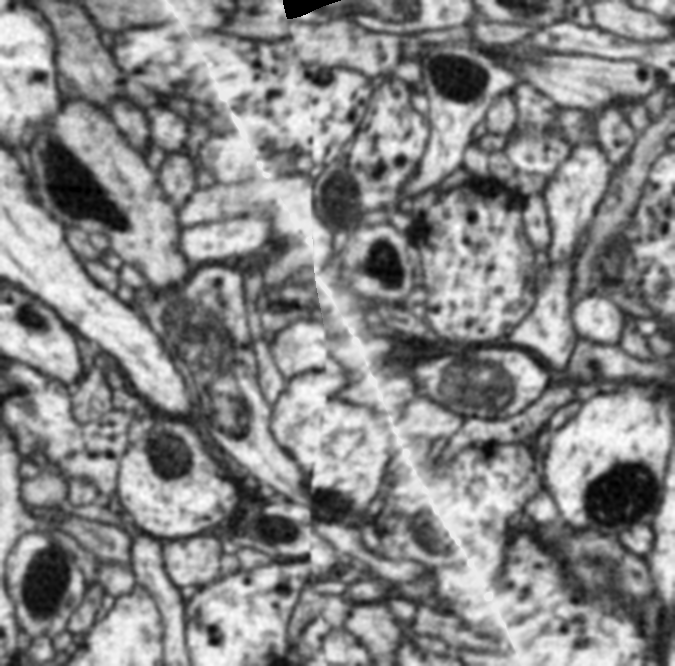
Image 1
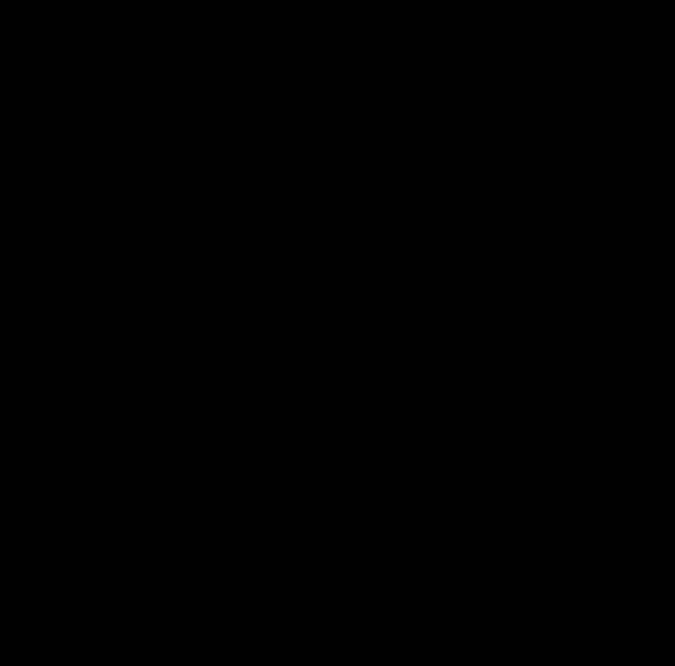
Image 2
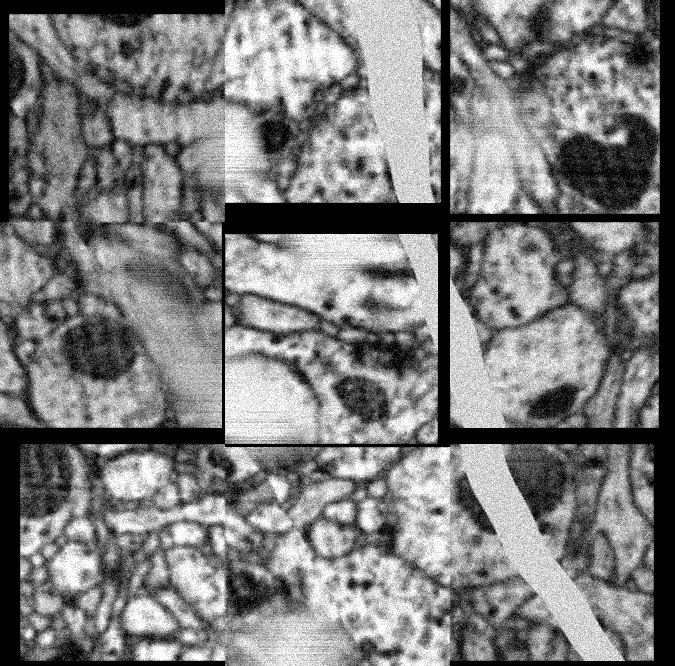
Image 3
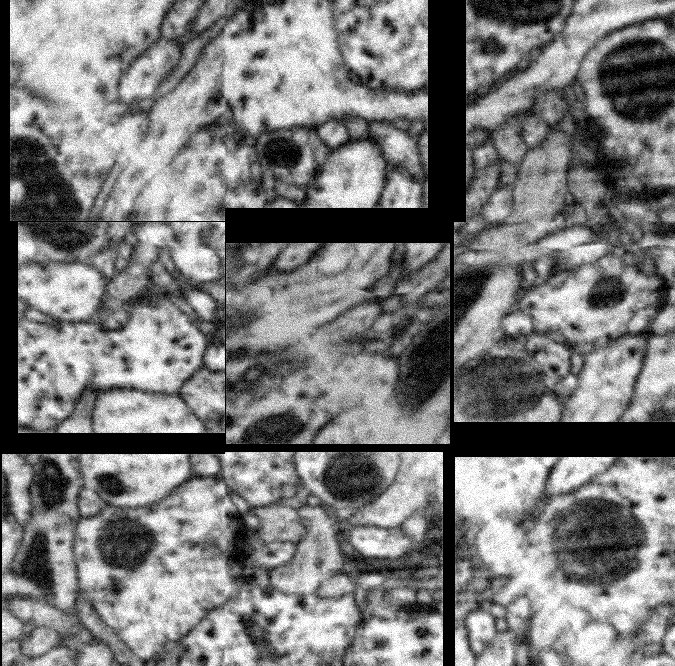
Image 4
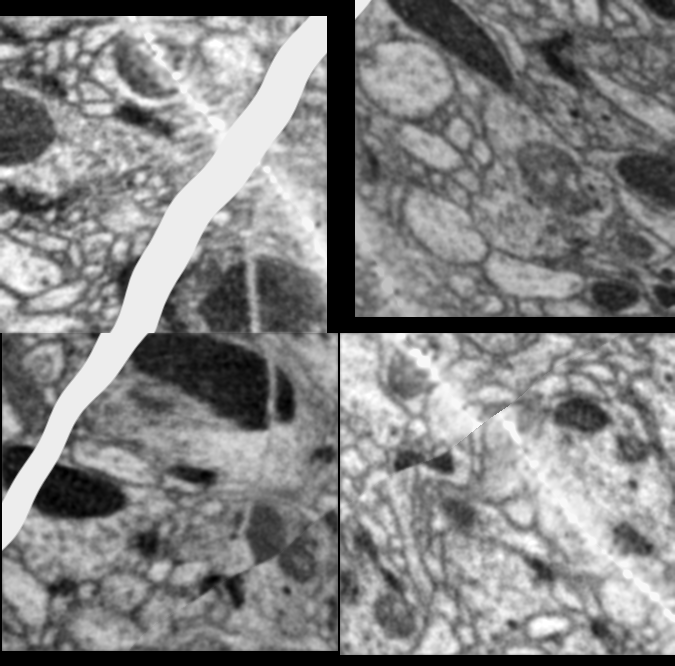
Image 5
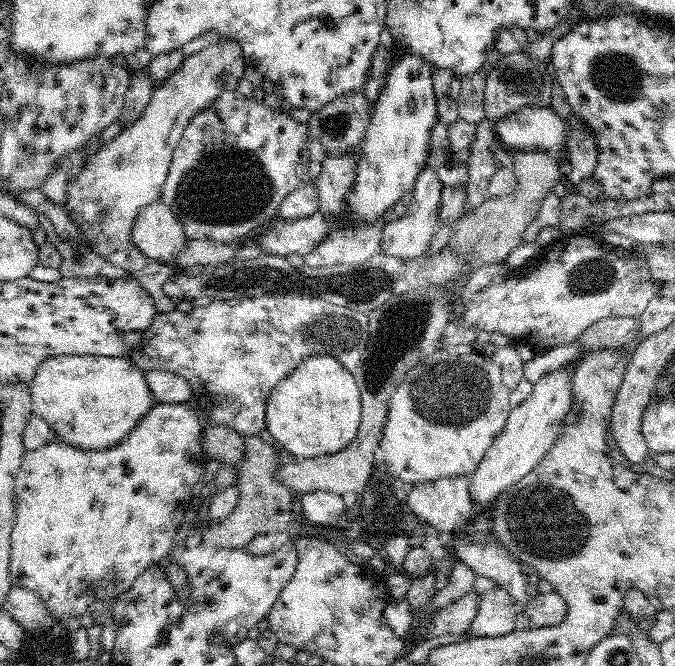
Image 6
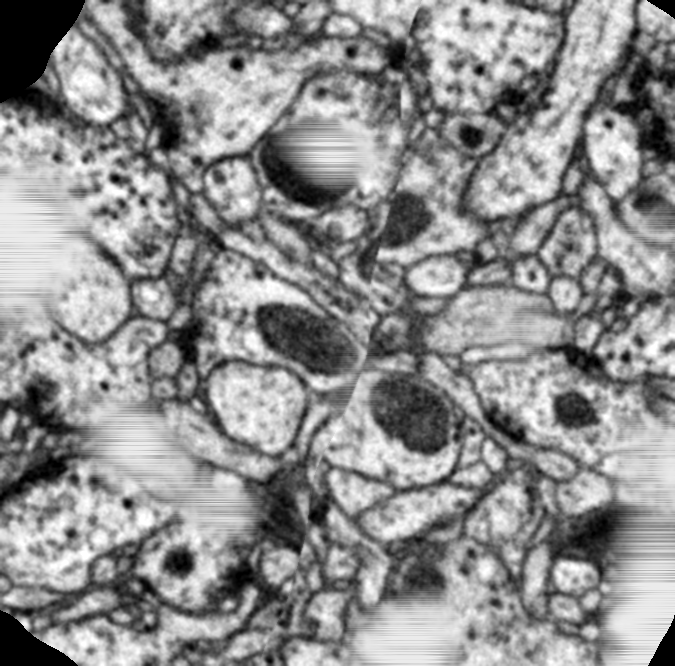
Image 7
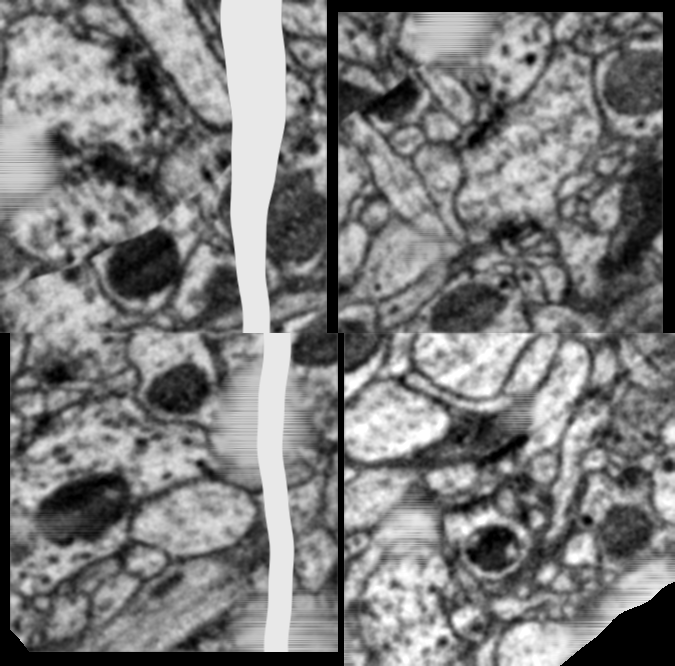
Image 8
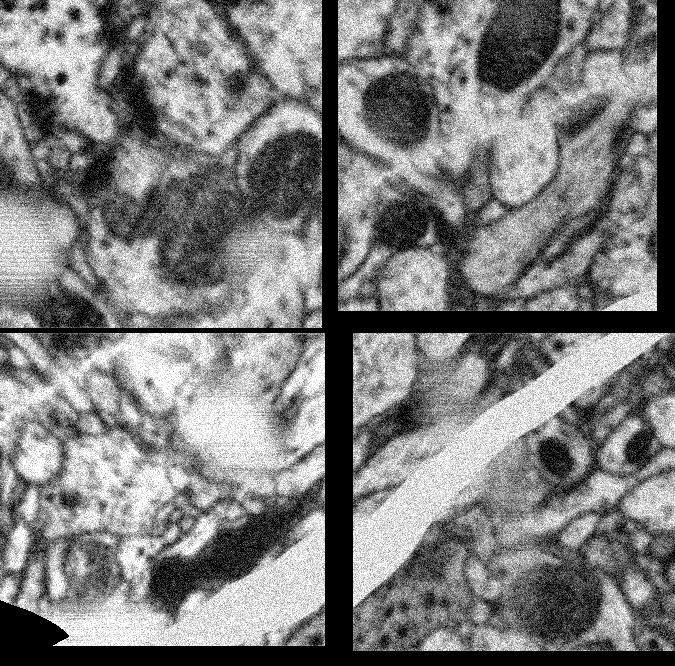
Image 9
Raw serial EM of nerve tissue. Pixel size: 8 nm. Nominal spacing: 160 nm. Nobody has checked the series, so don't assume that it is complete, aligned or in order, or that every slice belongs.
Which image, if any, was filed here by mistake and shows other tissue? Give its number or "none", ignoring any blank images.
5

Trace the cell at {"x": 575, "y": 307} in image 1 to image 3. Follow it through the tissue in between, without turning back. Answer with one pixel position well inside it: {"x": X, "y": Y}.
{"x": 609, "y": 230}

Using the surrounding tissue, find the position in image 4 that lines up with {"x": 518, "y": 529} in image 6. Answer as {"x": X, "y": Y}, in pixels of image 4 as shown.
{"x": 567, "y": 544}

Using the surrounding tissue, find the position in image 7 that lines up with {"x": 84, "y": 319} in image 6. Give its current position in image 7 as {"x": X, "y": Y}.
{"x": 130, "y": 205}

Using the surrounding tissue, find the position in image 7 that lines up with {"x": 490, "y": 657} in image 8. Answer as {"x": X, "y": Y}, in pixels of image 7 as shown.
{"x": 80, "y": 600}

